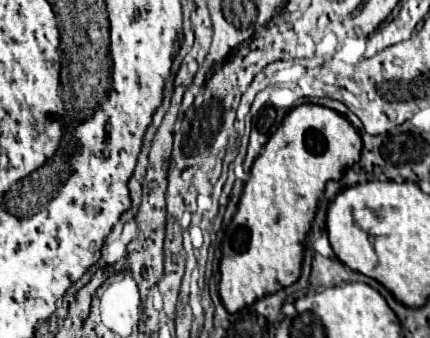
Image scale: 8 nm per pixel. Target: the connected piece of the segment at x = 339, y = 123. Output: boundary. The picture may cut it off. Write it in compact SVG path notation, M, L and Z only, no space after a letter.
M303 103L285 115L281 127L255 159L237 213L231 219L231 237L221 243L219 295L229 313L299 279L303 241L311 229L325 183L339 179L347 167L357 163L361 147L359 133L333 109Z

